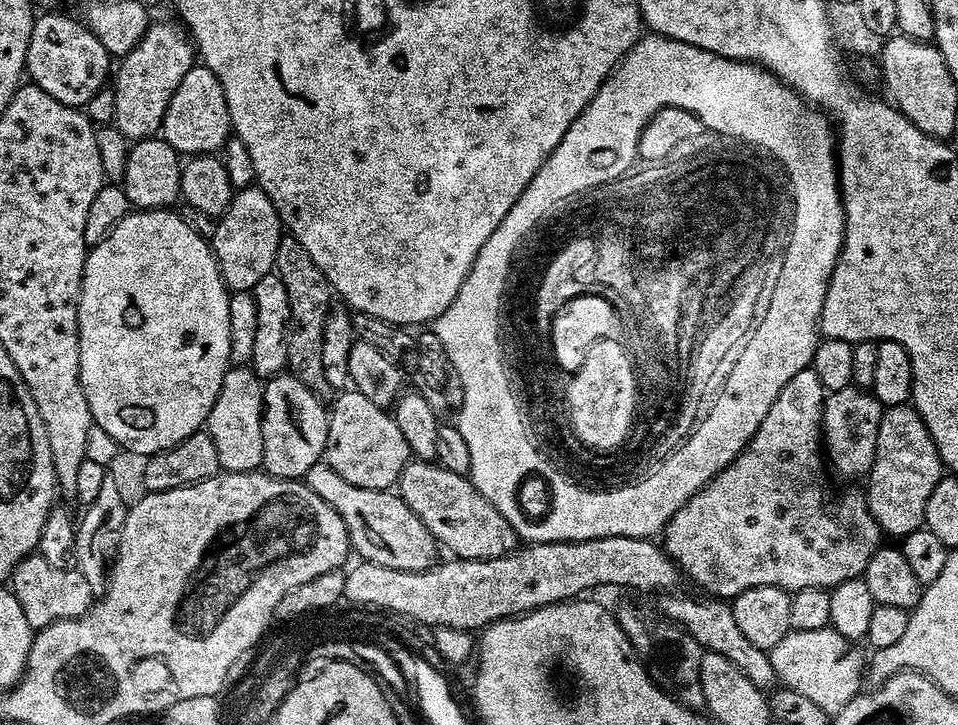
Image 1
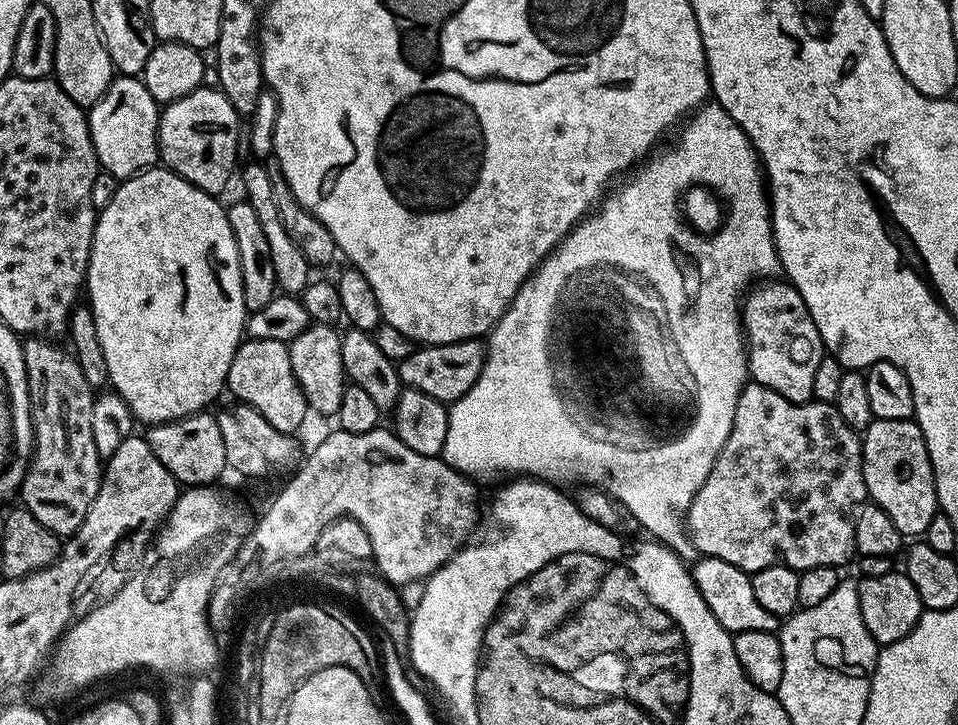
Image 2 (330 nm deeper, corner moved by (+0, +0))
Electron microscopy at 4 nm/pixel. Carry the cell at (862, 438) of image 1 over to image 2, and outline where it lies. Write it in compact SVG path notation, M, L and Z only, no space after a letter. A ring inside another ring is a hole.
M748 382L740 392L738 406L734 410L734 422L730 426L730 434L726 438L718 458L714 458L714 466L710 466L710 474L706 474L706 482L702 482L698 494L694 494L694 498L690 502L686 531L689 540L692 541L693 549L700 556L722 558L722 562L730 562L730 566L738 566L743 572L749 574L775 564L784 564L788 568L797 570L814 566L836 568L854 556L856 546L854 521L860 505L865 503L867 496L868 487L864 481L864 450L861 437L850 426L846 426L846 422L842 422L842 414L838 414L835 403L795 404L782 398L782 394L778 394L766 386Z

